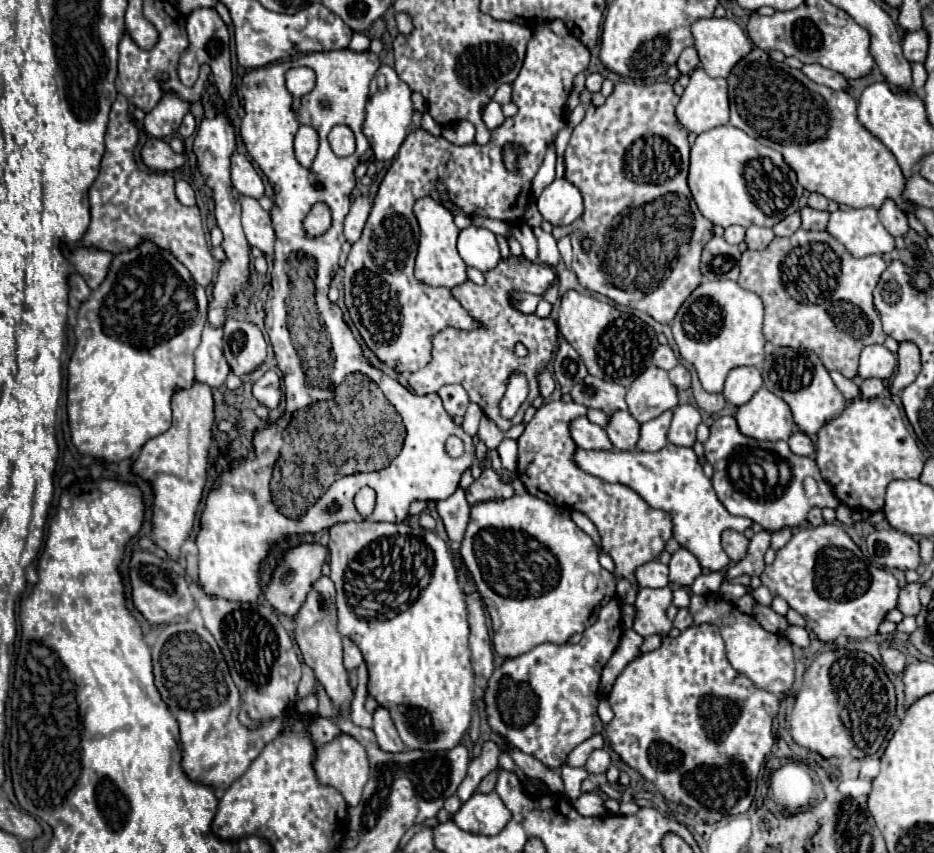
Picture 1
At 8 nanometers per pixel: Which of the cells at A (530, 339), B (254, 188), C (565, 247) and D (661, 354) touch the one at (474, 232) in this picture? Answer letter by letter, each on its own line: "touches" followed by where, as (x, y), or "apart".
A: touches (493, 267)
B: apart
C: apart
D: apart

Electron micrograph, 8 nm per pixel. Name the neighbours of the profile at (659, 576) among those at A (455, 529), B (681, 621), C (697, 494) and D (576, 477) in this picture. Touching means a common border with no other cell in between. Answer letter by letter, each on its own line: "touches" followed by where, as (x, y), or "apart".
A: apart
B: apart
C: apart
D: touches (640, 565)

